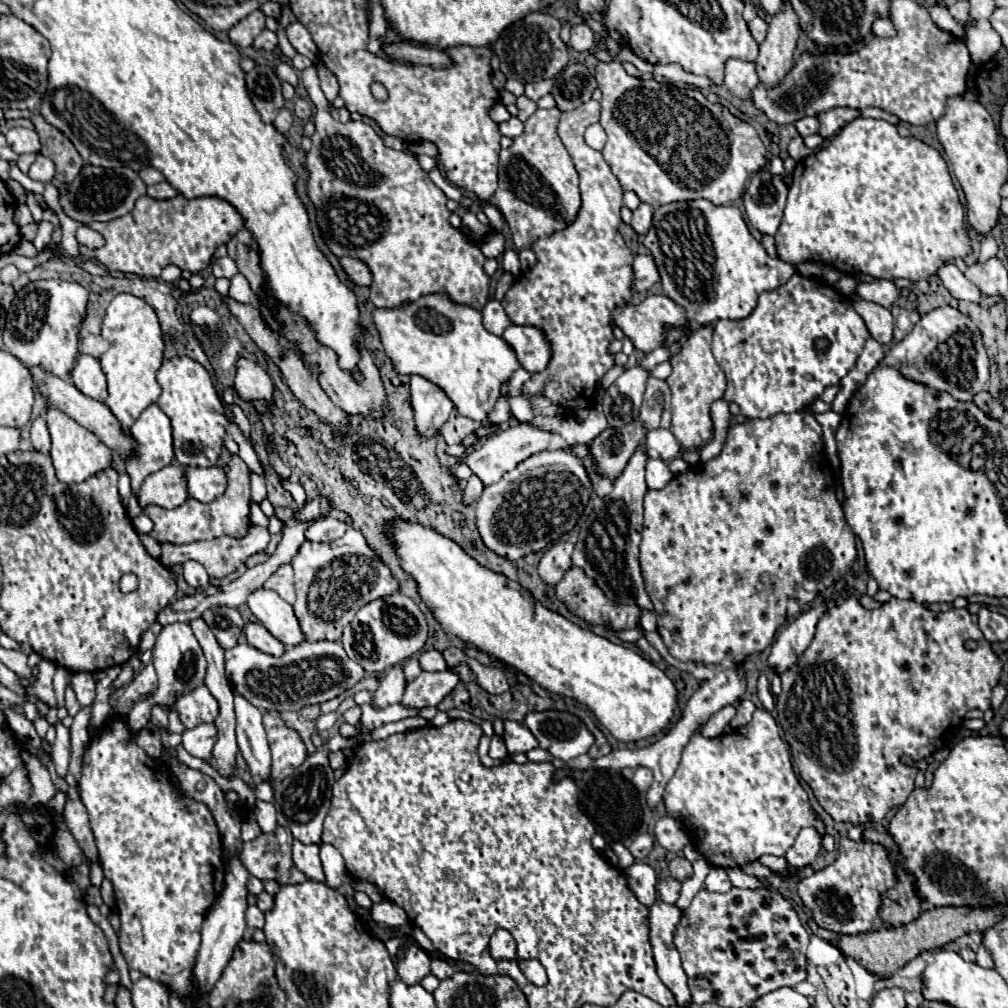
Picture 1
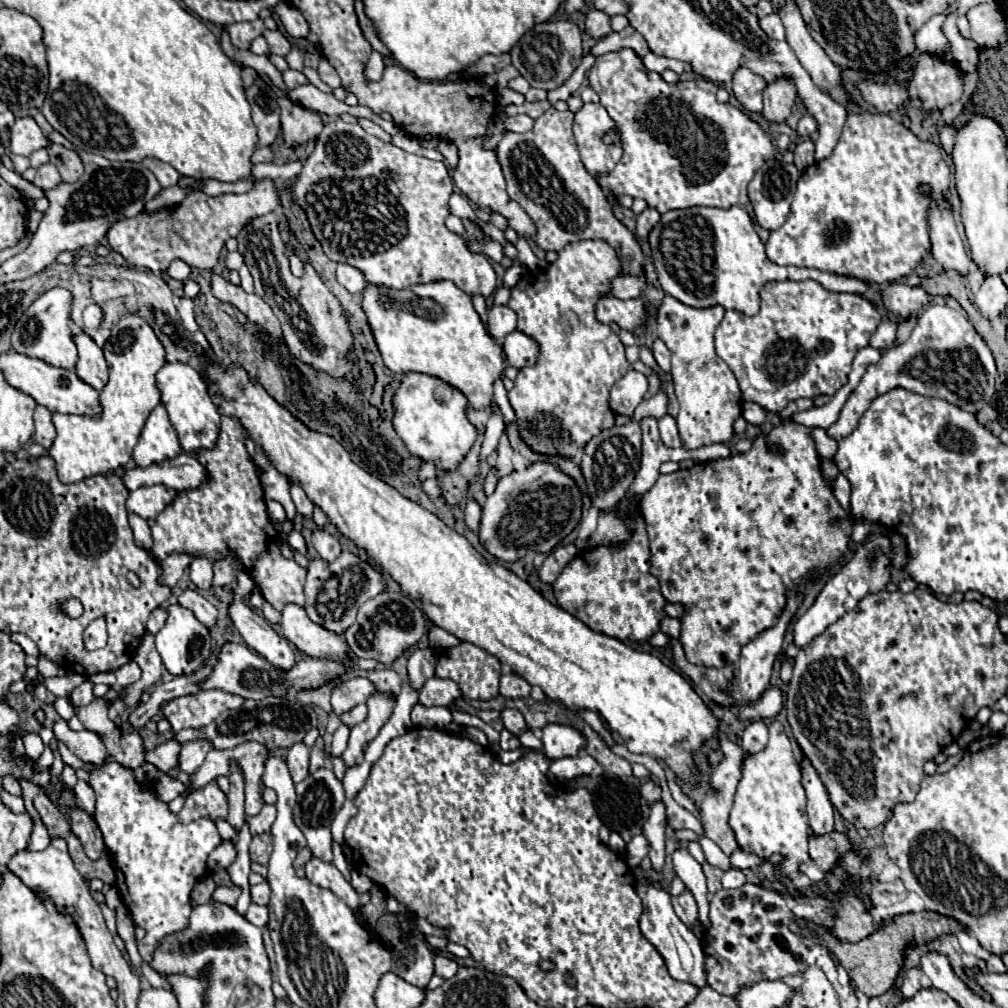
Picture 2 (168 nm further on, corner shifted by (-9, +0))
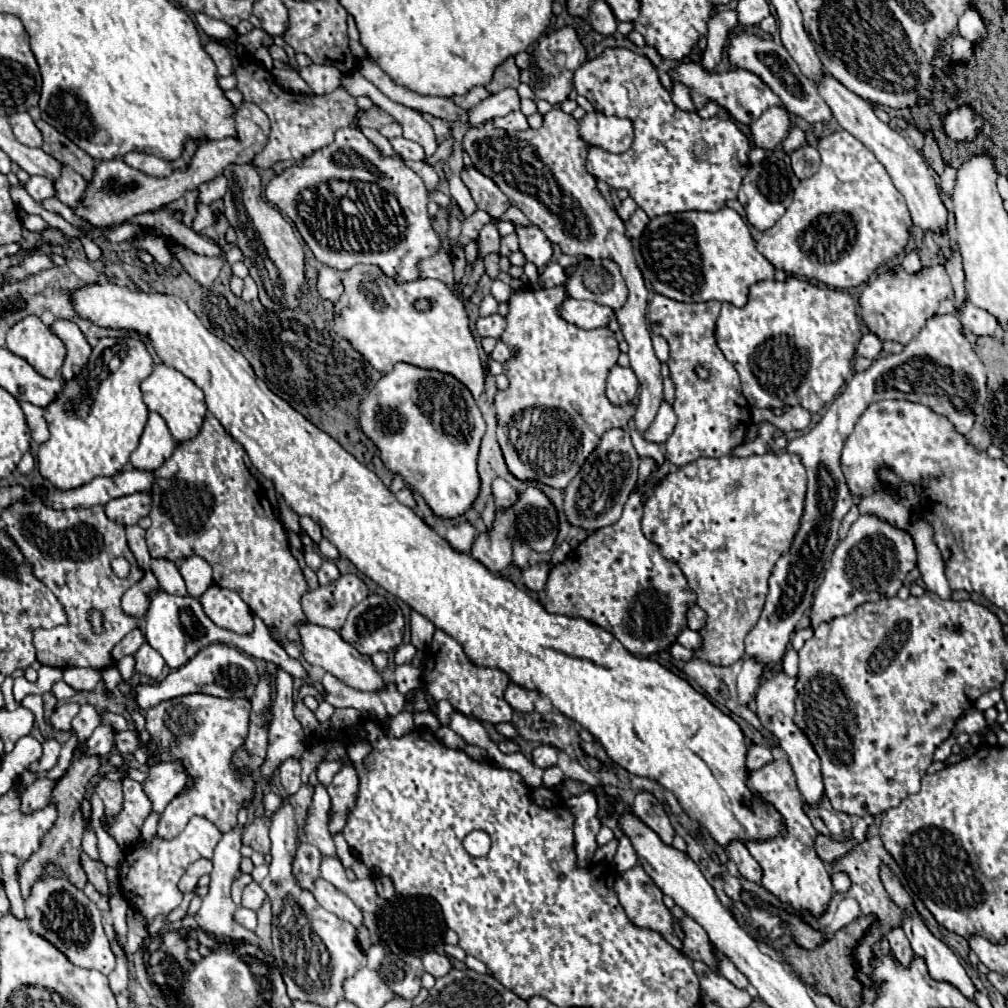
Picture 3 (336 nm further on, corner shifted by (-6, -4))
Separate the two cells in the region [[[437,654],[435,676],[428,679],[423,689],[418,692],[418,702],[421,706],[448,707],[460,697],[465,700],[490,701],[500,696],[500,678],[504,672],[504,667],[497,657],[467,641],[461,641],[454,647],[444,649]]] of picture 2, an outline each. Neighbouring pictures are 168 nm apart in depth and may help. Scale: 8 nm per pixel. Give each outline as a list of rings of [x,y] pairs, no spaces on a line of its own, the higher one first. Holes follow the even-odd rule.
[[[461,641],[454,647],[444,649],[437,654],[435,676],[440,679],[450,679],[450,682],[457,683],[461,697],[465,700],[490,701],[500,696],[500,678],[504,672],[504,667],[497,657],[467,641]]]
[[[437,676],[428,679],[423,689],[418,692],[418,702],[424,707],[448,707],[460,697],[461,692],[458,690],[457,683],[450,682],[450,679],[437,678]]]

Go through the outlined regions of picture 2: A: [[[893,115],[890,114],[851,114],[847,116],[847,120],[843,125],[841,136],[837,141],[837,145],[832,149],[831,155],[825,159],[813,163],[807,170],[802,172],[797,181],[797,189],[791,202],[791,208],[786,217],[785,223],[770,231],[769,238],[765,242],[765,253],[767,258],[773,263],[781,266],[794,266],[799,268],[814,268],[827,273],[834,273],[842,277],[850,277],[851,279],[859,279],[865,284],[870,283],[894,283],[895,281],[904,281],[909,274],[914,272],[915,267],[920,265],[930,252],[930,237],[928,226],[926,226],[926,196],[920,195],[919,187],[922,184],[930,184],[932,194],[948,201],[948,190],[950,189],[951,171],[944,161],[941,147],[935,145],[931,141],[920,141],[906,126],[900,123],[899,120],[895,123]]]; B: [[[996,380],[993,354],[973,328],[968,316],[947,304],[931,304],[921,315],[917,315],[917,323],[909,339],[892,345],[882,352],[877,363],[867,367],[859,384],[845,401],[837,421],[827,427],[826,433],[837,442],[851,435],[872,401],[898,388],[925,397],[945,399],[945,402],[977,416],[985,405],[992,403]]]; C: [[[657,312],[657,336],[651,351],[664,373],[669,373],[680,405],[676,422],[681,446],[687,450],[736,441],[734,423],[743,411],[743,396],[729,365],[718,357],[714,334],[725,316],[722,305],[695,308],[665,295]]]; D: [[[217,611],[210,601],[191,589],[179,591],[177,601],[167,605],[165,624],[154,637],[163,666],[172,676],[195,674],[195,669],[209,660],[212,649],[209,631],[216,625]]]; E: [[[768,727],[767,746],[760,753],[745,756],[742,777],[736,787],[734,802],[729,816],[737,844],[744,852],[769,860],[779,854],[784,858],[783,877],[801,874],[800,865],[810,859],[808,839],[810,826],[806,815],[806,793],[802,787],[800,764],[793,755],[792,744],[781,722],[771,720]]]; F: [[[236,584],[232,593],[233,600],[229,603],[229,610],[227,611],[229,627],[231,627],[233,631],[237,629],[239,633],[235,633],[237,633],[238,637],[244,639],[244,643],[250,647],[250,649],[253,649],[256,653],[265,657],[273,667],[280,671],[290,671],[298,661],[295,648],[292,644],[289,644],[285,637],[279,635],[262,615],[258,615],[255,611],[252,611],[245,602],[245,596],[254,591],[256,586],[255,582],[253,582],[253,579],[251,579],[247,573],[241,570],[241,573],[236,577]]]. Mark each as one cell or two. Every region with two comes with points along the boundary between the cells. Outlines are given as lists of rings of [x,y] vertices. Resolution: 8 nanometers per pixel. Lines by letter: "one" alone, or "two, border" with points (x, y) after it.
A: one
B: one
C: two, border (658, 338), (664, 343), (671, 355), (670, 371)
D: two, border (176, 601), (188, 608), (210, 629)
E: one
F: one

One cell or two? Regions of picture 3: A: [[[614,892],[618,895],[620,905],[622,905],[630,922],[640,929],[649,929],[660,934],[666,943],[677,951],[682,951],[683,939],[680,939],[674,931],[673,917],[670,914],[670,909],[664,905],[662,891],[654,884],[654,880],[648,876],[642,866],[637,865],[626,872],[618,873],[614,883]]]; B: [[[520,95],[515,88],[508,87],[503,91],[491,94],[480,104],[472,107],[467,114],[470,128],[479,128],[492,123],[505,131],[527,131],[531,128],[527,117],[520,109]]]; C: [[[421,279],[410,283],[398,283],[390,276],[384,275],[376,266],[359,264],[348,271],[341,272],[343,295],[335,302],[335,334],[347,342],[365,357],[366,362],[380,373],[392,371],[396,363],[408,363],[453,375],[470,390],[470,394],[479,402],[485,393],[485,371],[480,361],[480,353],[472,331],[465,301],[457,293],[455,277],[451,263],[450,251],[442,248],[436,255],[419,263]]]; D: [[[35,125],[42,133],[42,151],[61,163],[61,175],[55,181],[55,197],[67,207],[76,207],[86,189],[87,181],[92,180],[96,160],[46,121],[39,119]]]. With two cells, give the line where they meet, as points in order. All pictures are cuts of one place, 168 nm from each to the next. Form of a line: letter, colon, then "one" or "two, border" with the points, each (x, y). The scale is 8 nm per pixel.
A: one
B: two, border (518, 110), (512, 110), (505, 115), (495, 118), (492, 122)
C: two, border (421, 278), (438, 278), (456, 292)
D: two, border (61, 164), (64, 162), (71, 166), (86, 181)

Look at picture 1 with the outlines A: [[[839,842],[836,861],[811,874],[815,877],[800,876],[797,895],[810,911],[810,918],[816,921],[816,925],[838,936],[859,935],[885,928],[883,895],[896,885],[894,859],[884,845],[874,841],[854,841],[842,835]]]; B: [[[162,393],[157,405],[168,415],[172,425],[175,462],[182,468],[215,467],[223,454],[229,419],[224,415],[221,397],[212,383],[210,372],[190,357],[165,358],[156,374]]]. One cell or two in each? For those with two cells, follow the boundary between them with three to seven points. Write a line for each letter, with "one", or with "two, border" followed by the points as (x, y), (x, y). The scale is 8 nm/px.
A: one
B: one

